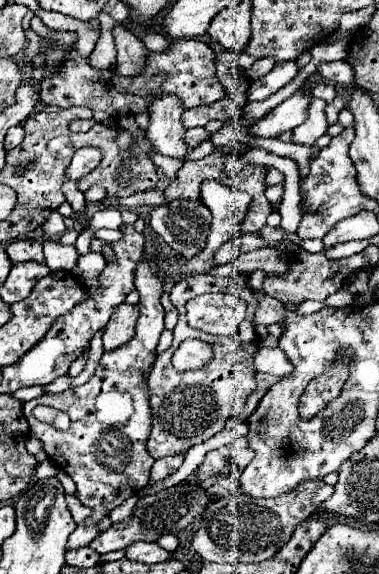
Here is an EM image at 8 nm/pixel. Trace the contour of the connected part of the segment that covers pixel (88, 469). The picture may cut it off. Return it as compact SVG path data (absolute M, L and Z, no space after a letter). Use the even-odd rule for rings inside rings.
M140 260L134 270L134 284L140 294L140 318L136 336L114 352L104 352L100 364L92 378L76 388L60 394L42 394L40 398L28 400L24 404L24 416L30 424L30 434L44 444L48 458L64 470L78 488L78 500L92 508L90 518L76 526L70 534L66 548L76 550L88 546L98 536L98 524L116 506L126 502L138 490L142 490L150 480L150 468L154 458L146 450L146 440L152 426L152 408L148 402L146 378L154 366L156 346L164 330L164 308L160 304L162 280L158 276L158 266L154 260ZM38 404L48 404L52 408L68 412L72 424L66 432L54 430L54 426L40 424L32 416L32 408Z

